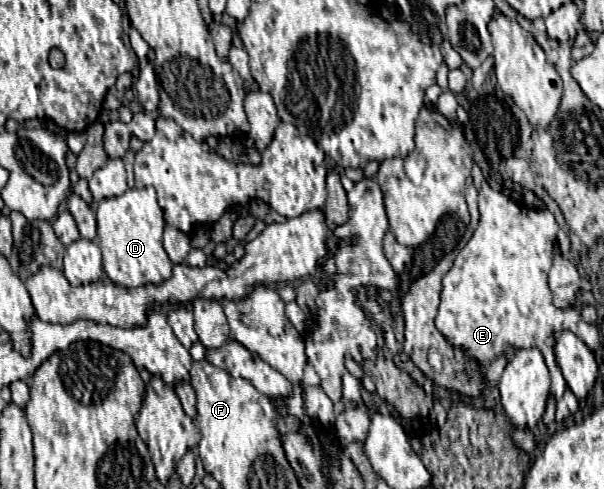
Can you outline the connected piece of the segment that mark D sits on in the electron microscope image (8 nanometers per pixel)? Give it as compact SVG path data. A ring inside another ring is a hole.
M153 187L127 189L119 197L101 199L97 203L97 237L107 277L121 287L141 287L147 283L159 285L169 279L173 263L161 245L163 227L163 211L157 205Z

